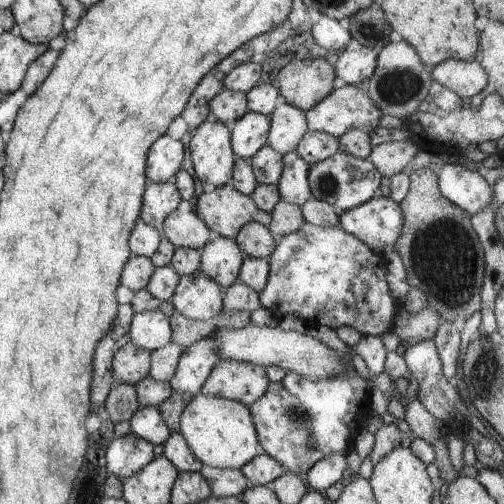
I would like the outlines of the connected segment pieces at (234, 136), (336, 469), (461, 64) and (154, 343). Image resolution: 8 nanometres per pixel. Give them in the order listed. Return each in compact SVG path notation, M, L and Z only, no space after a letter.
M248 111L230 126L231 147L237 158L249 159L267 144L271 122L265 114Z
M344 452L330 454L330 456L326 456L314 464L308 472L305 472L303 477L309 486L309 490L316 490L316 492L324 494L325 490L330 488L332 484L342 480L348 463L347 455Z
M448 59L436 65L431 72L434 81L455 92L461 98L472 98L484 91L487 72L477 61Z
M160 310L134 313L130 323L130 341L138 348L153 351L171 343L172 331L168 316Z

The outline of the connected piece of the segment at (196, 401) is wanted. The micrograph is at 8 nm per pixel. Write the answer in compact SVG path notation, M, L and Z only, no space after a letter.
M195 394L180 415L179 432L203 465L240 469L262 452L249 407L236 400Z

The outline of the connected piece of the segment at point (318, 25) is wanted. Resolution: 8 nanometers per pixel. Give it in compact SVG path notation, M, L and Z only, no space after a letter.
M322 15L318 22L313 23L312 36L316 43L326 50L342 50L353 46L350 42L350 32L348 29L342 27L339 19L330 18Z

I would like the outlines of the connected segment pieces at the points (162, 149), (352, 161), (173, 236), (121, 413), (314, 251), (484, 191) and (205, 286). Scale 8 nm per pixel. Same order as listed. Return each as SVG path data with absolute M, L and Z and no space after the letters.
M162 136L154 142L154 146L148 152L148 182L165 183L172 181L176 173L182 168L184 160L184 146L179 140L174 140L171 136Z
M340 151L326 160L310 165L308 170L312 198L331 204L339 213L370 200L380 187L381 180L382 176L369 159L359 159Z
M174 210L164 220L164 237L175 248L188 248L201 250L210 242L210 229L208 225L194 212L180 212Z
M116 384L108 394L103 410L114 423L130 420L140 408L136 386L134 384Z
M305 222L292 234L277 238L276 248L270 254L269 279L259 292L261 306L274 314L293 314L315 328L326 325L337 329L349 326L362 336L381 336L392 328L399 303L392 296L386 280L386 259L360 238L344 232L339 226L319 227Z
M443 164L437 169L437 183L448 202L471 215L490 206L495 200L494 187L478 171L470 171L464 165Z
M198 270L190 276L182 275L180 277L171 301L182 316L186 316L190 320L210 321L215 320L220 314L220 310L223 310L223 293L224 290L214 280Z

